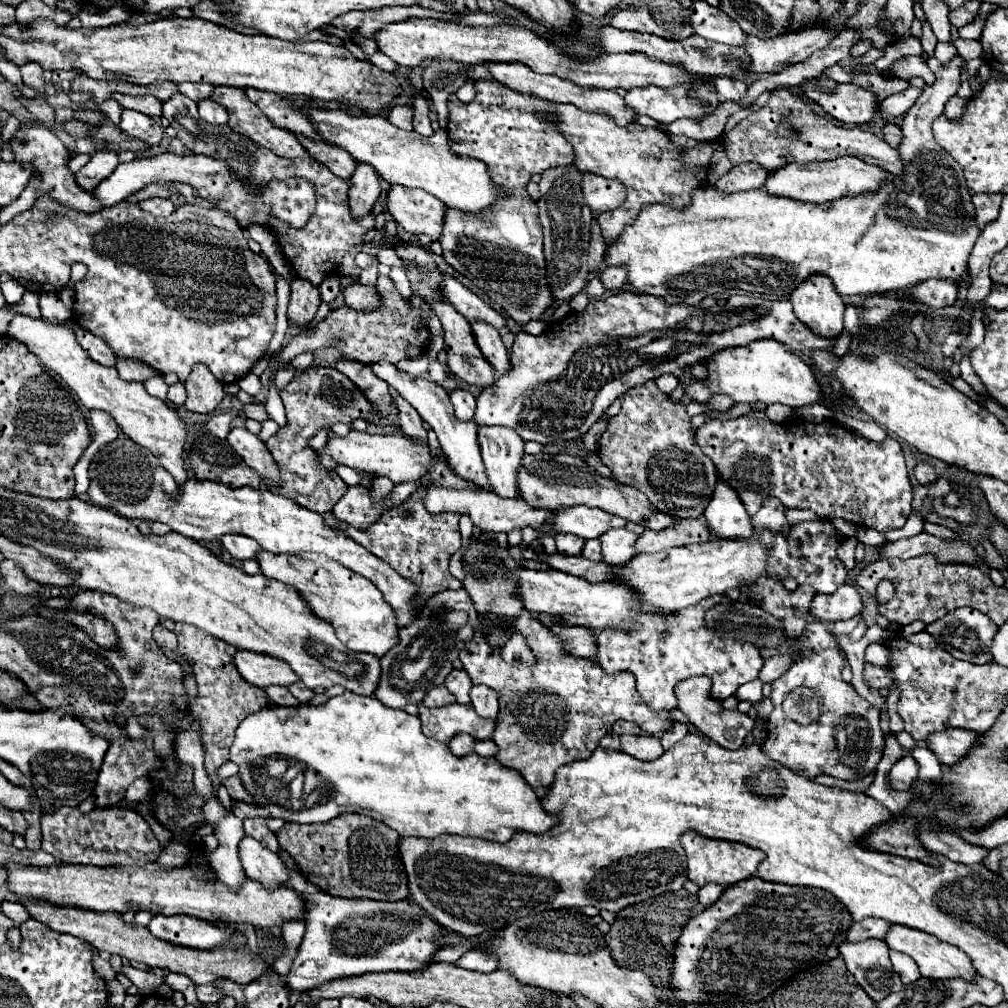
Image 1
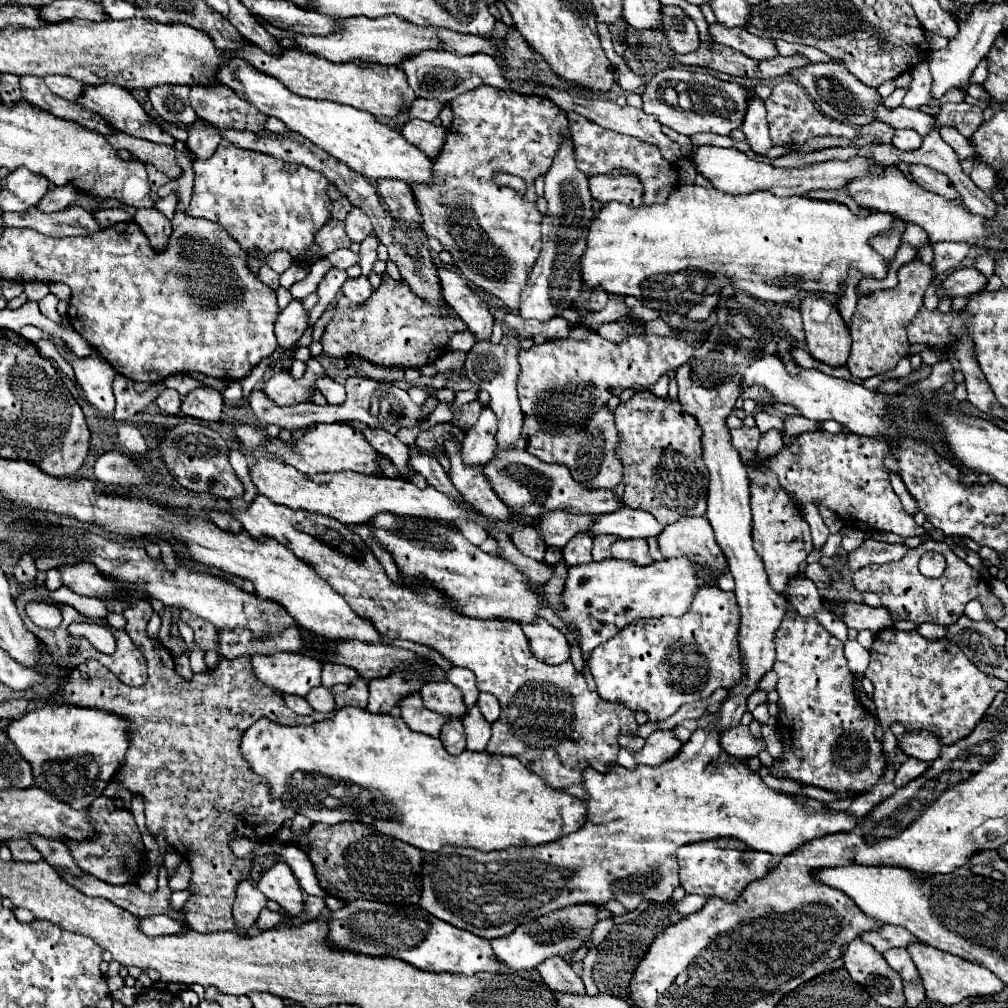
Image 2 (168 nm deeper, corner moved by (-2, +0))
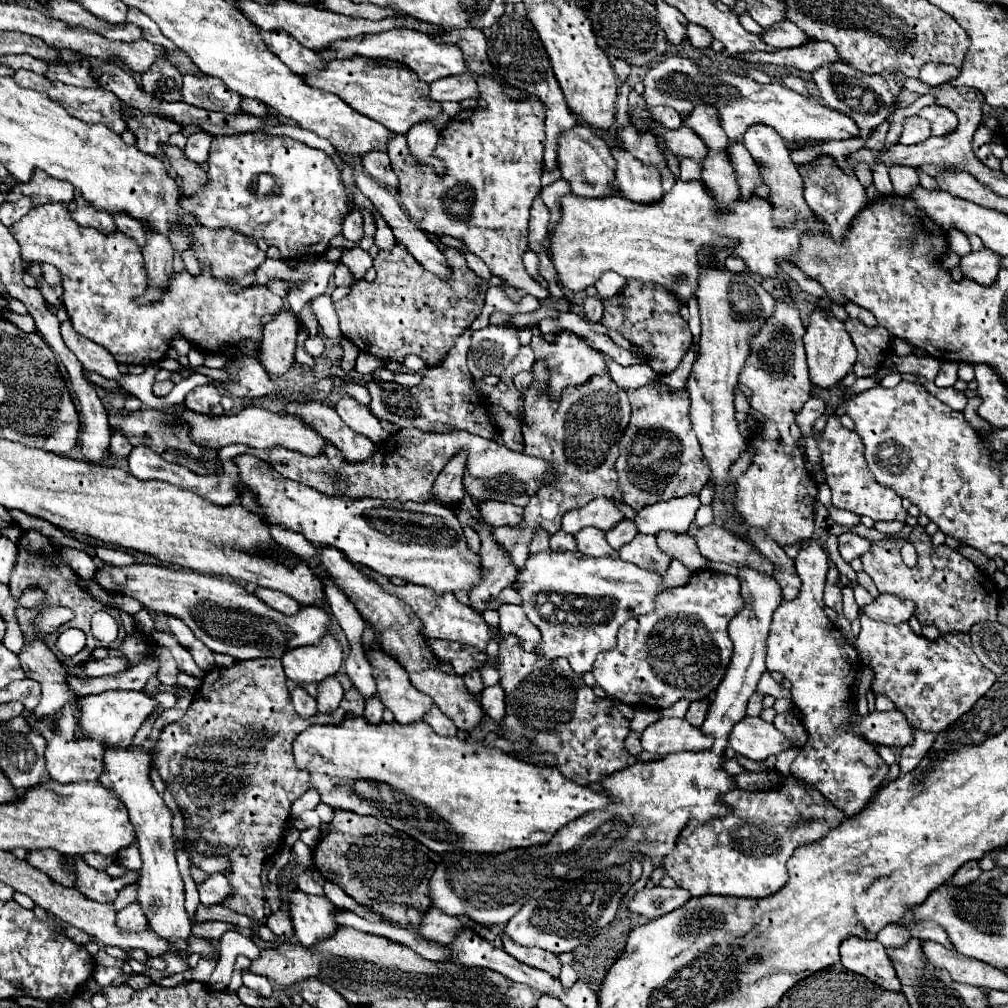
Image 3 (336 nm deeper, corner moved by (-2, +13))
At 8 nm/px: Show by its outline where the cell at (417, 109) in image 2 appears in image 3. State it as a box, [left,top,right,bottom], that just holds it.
[431,72,479,102]

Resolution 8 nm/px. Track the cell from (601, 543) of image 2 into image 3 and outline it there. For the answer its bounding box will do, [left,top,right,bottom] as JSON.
[605,520,639,550]

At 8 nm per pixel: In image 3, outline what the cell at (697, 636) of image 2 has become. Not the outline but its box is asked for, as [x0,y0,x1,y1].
[593,570,743,708]

